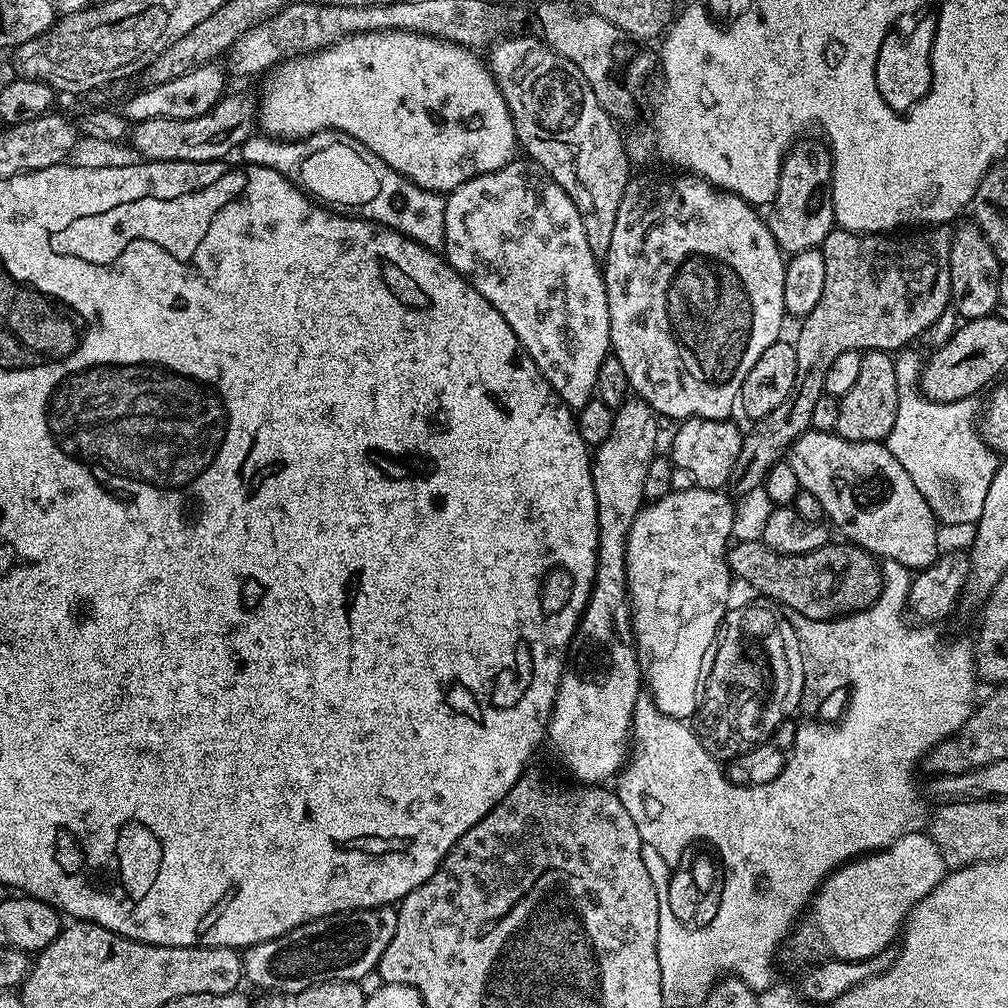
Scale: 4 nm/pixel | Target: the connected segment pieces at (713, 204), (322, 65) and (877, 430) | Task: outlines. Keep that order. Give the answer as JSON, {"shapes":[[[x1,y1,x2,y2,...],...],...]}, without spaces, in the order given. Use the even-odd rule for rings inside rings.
{"shapes":[[[672,174,676,176,636,176,633,175,628,181,626,190,622,194,622,202,618,202,618,218,614,222,614,235,610,237,610,250,607,256,602,260,602,271,604,273,604,285,606,286,606,298,608,299,608,309,610,310,610,338,612,339,611,351,618,358,618,362,622,362,622,367,626,369,626,378,628,379,628,387,639,399,644,400,655,410,657,417,664,418,669,416,673,422,688,420,691,416,698,418,710,418,711,420,726,420,733,414,740,399,740,391,742,390,742,382,746,382,746,374,750,374,750,369,754,366,754,362,758,362,758,358,762,358,762,350,766,350,766,346,770,346,776,340,781,339,782,332,780,327,786,319,786,311,783,302,783,278,786,263,785,253,774,242,774,234,770,234,768,225,763,215,759,216,757,209,751,204,747,204,742,198,738,198,733,192,722,192,719,188,703,180,701,176,691,174]],[[386,30,385,32,363,32,347,36,345,40,339,40,328,48,321,48,319,52,309,52,306,56,283,61,271,69,272,80,264,84,264,89,258,95,258,128,263,135,282,140,305,140,316,132,323,132,325,128,335,128,338,132,345,132,354,137,366,150,378,154,386,166,393,168,398,174,402,174,410,182,414,182,419,188,425,188,428,192,447,194,452,192,462,182,466,182,470,176,481,176,494,170,502,170,502,166,517,159,518,145,516,143,516,131,514,122,510,118,510,110,506,106,506,100,498,90,496,80,488,70,488,65,480,60,475,51,465,48,463,44,455,44,449,40,440,40,437,36,424,36,420,32,403,32,402,30]],[[865,351,862,371,851,390,839,397,840,409,835,433,850,442,884,442,894,425,898,413,898,382,895,381,895,362,887,352]]]}

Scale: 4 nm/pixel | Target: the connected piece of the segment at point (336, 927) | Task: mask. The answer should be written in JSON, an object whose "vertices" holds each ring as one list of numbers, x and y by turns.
{"vertices":[[392,906,360,908,357,912,340,912,337,916,327,916,321,920,303,924,293,932,287,932,273,940,243,949,244,980,260,988,256,990,281,994,295,994,327,980,359,982,366,974,377,971,382,950,386,950,386,946,390,946,390,938,394,938,394,926,398,926,398,914,396,908]]}

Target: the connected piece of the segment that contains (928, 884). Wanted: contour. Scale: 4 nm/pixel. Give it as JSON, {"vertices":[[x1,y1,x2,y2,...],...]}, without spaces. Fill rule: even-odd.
{"vertices":[[901,833,888,847,847,861,817,888,812,899,812,922,823,936,829,953,842,961,879,957,899,937,914,905,944,880,948,873,937,844,927,833]]}

